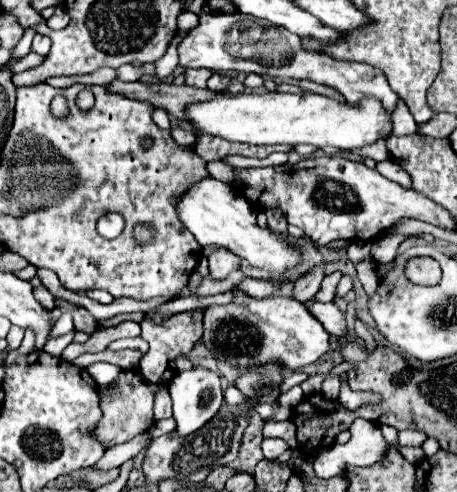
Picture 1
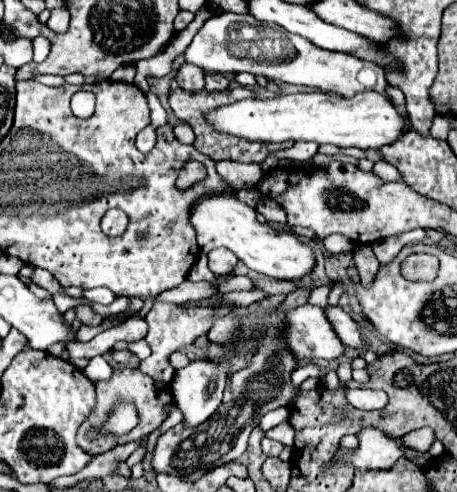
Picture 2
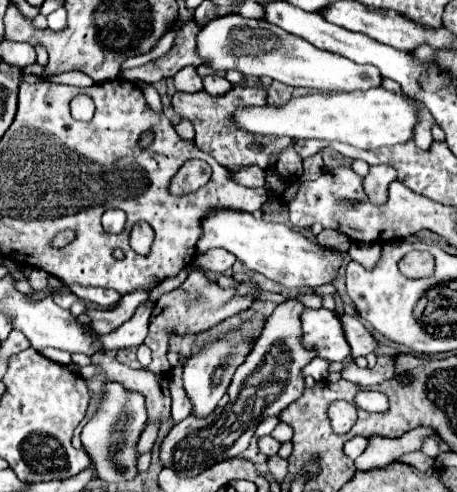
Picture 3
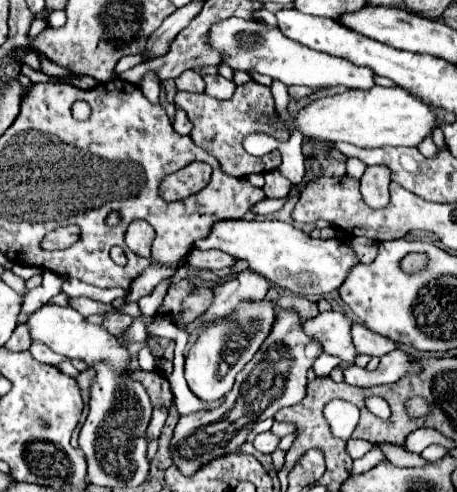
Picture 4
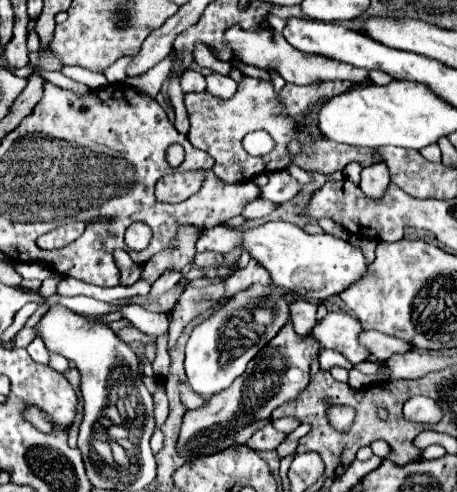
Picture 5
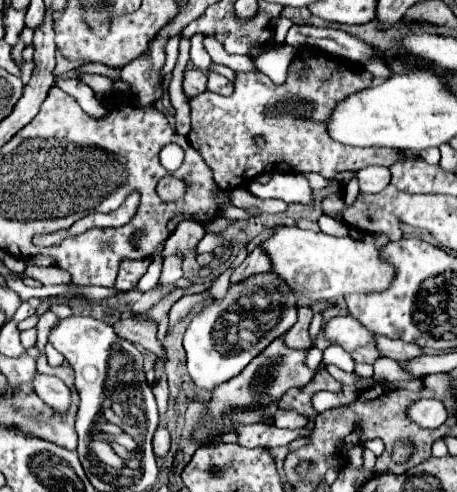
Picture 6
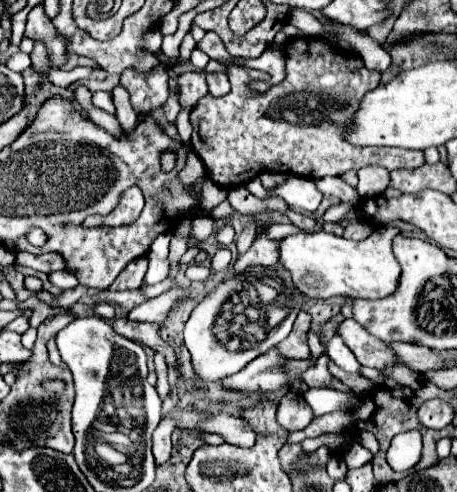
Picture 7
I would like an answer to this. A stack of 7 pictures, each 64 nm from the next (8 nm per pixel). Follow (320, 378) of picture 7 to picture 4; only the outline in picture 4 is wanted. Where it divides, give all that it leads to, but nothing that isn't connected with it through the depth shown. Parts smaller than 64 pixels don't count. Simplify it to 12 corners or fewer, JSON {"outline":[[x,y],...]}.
{"outline":[[298,314],[212,410],[180,416],[170,444],[190,476],[240,450],[256,422],[304,398],[320,352]]}

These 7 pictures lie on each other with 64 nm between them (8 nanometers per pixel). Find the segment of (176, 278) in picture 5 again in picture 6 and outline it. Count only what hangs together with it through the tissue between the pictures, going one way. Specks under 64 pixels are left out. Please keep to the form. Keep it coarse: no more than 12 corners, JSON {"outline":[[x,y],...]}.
{"outline":[[182,254],[164,260],[160,286],[182,278]]}

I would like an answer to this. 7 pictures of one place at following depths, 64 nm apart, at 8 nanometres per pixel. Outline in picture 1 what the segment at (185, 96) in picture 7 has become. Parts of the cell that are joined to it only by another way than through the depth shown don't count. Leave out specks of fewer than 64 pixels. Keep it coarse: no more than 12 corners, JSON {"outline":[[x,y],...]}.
{"outline":[[184,70],[184,82],[188,86],[206,88],[212,72]]}

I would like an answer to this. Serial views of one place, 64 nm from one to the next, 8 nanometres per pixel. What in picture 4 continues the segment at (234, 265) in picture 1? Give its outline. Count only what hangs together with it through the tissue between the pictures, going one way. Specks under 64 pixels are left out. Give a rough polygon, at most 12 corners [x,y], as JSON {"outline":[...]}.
{"outline":[[192,250],[188,264],[197,270],[222,270],[234,264],[220,250]]}

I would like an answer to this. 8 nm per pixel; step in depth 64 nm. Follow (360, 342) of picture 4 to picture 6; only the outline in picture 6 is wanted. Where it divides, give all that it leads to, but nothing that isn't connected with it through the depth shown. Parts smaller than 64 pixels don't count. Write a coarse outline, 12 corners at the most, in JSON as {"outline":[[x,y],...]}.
{"outline":[[376,336],[386,358],[410,362],[424,354],[416,344]]}

